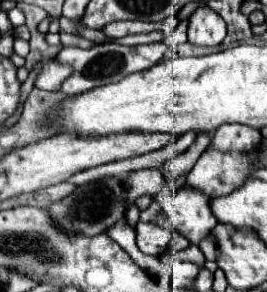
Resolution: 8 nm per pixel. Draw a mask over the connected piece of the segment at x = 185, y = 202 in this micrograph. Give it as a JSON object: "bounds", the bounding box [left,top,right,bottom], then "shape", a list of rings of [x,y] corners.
{"bounds":[163,184,217,244],"shape":[[[187,184],[173,190],[163,208],[173,228],[185,234],[191,244],[199,244],[199,240],[209,236],[217,224],[217,218],[209,206],[209,196],[193,190]]]}

